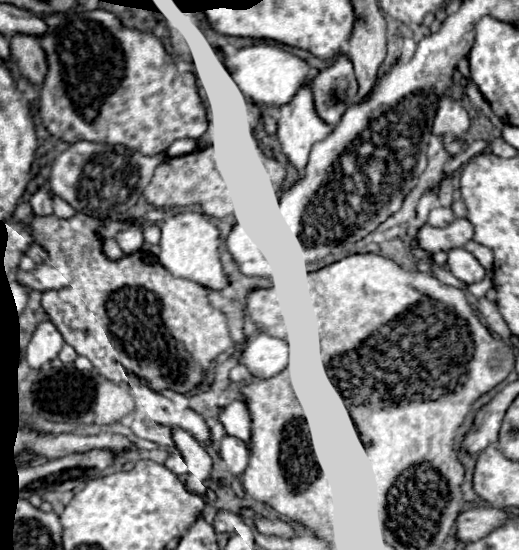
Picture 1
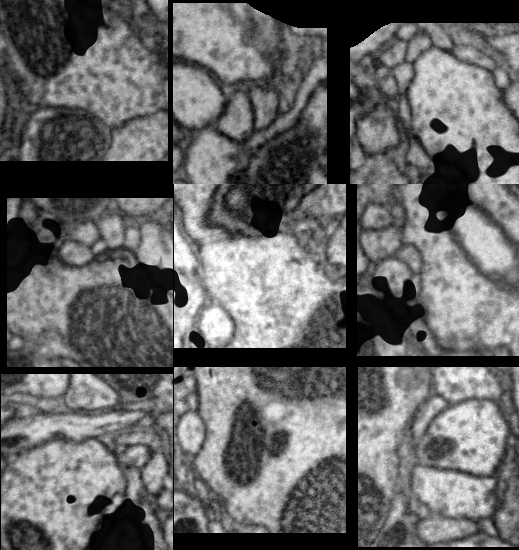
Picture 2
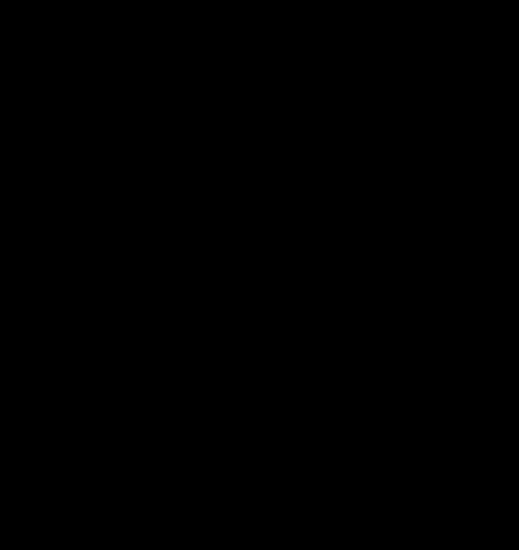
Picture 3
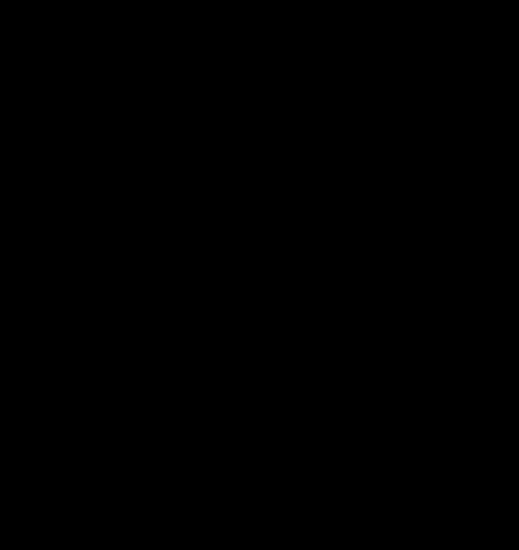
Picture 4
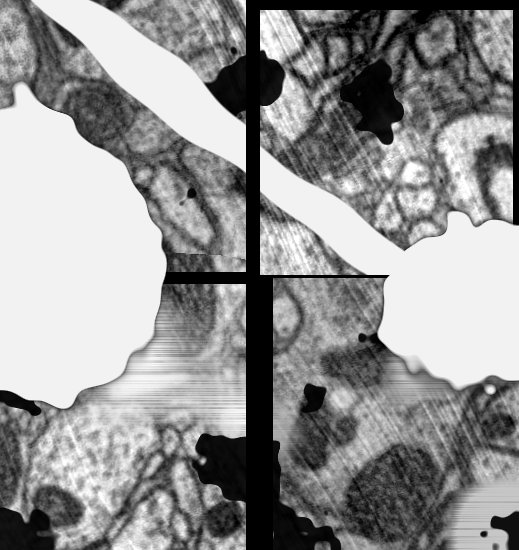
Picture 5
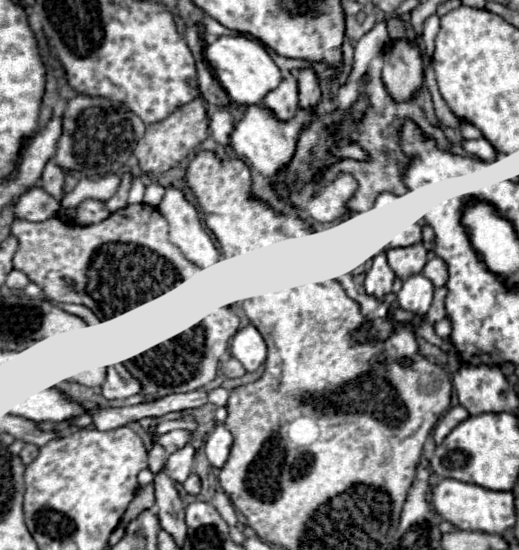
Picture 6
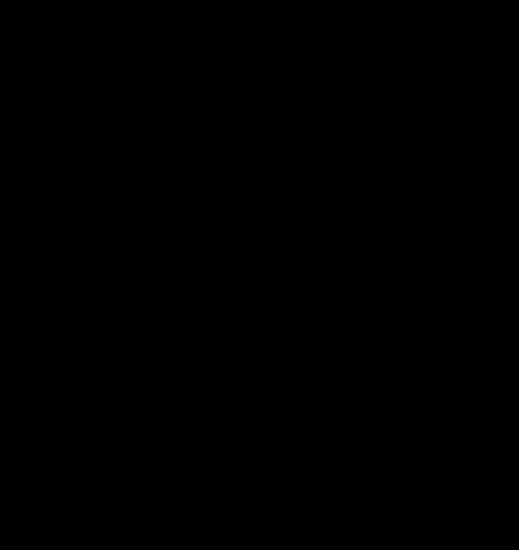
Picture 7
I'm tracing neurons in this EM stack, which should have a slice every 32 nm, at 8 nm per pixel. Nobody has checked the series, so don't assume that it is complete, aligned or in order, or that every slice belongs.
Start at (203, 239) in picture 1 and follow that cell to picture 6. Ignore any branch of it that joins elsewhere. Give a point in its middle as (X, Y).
(186, 232)

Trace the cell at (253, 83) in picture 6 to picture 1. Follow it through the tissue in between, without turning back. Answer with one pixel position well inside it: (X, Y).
(267, 74)

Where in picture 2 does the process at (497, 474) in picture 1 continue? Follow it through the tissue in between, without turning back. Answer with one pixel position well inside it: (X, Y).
(448, 493)

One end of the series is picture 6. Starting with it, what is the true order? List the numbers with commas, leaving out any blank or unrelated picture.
6, 5, 2, 1

